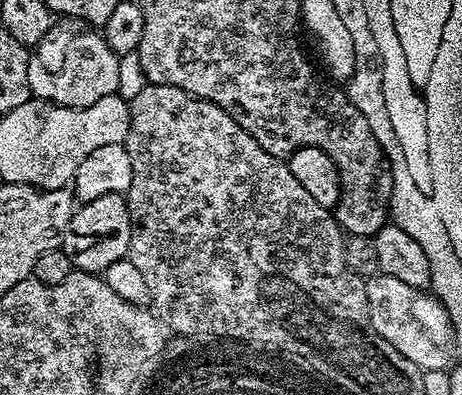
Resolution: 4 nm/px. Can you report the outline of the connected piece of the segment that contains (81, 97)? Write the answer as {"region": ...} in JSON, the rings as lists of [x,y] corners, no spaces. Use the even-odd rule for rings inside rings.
{"region":[[[98,33],[95,37],[81,37],[75,39],[67,51],[63,51],[63,61],[51,65],[53,69],[45,71],[45,50],[38,46],[35,53],[30,54],[27,81],[31,85],[33,95],[38,100],[54,107],[90,107],[103,97],[114,94],[119,85],[119,57],[107,45],[104,34]]]}

